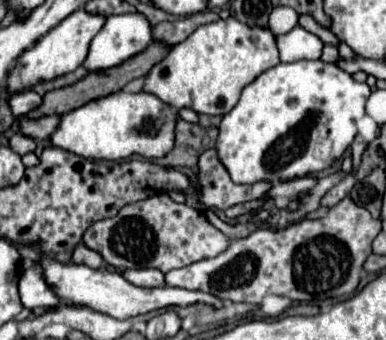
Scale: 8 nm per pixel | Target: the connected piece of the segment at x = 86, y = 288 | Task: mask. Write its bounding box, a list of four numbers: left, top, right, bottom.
[41,253,223,319]

